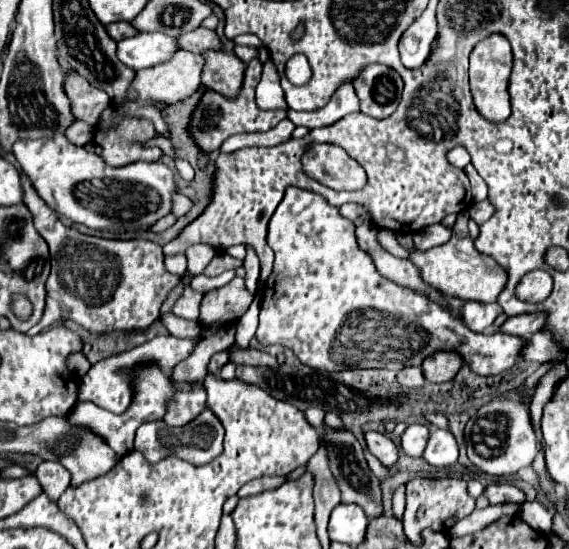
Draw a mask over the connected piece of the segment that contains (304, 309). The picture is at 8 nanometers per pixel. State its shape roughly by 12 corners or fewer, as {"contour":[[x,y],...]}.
{"contour":[[289,186],[257,342],[317,370],[481,376],[523,338],[473,332],[381,276],[355,226]]}

